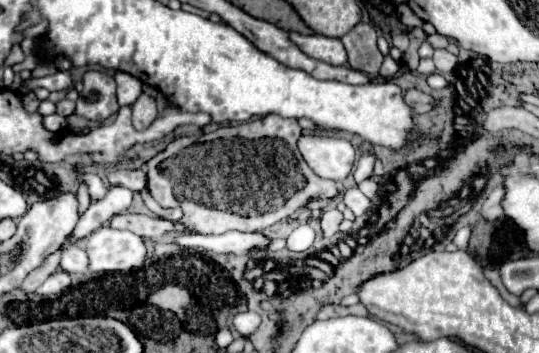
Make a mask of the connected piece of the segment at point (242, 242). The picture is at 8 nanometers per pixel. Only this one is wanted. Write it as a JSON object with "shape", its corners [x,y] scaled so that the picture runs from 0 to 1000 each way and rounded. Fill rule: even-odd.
{"shape":[[[429,652],[429,657],[417,657],[417,663],[403,663],[403,669],[325,660],[319,666],[315,686],[338,703],[351,703],[351,708],[421,714],[421,720],[440,720],[440,725],[466,725],[466,720],[477,720],[477,714],[492,714],[495,697],[503,691],[503,674],[495,674],[484,657]]]}

